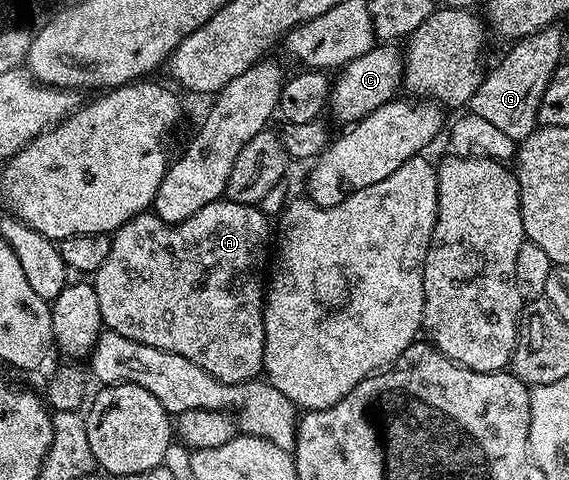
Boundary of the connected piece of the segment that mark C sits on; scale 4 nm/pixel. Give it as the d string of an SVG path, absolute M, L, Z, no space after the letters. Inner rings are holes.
M375 45L368 53L364 53L364 57L356 57L356 61L346 64L337 72L336 78L333 80L330 89L330 98L328 100L329 114L334 114L334 119L341 125L349 125L357 123L363 119L368 113L372 113L376 109L380 109L380 105L389 103L391 99L399 94L402 87L402 61L404 58L403 52L398 51L394 45Z

